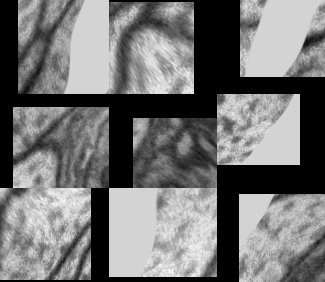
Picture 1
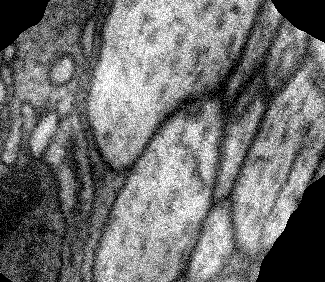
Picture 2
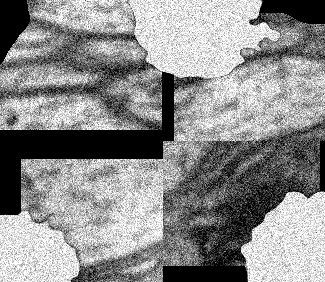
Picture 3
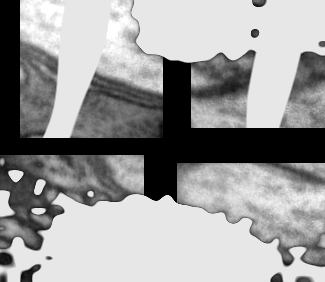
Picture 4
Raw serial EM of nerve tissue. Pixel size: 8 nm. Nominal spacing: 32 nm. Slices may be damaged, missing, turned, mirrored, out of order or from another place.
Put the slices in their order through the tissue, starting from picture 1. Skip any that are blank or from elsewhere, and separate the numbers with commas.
1, 3, 2, 4

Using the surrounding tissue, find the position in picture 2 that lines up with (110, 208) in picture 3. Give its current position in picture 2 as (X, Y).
(147, 40)

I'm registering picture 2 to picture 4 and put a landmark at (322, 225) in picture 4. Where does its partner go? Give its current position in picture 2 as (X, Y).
(177, 177)

